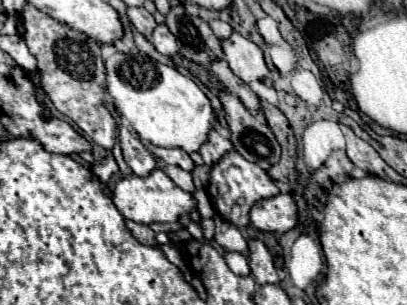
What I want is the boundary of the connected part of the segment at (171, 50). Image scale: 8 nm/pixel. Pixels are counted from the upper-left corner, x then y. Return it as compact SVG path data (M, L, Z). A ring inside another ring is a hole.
M158 25L150 37L150 43L168 57L174 57L178 53L178 41L176 37L170 33L170 29L166 25Z

